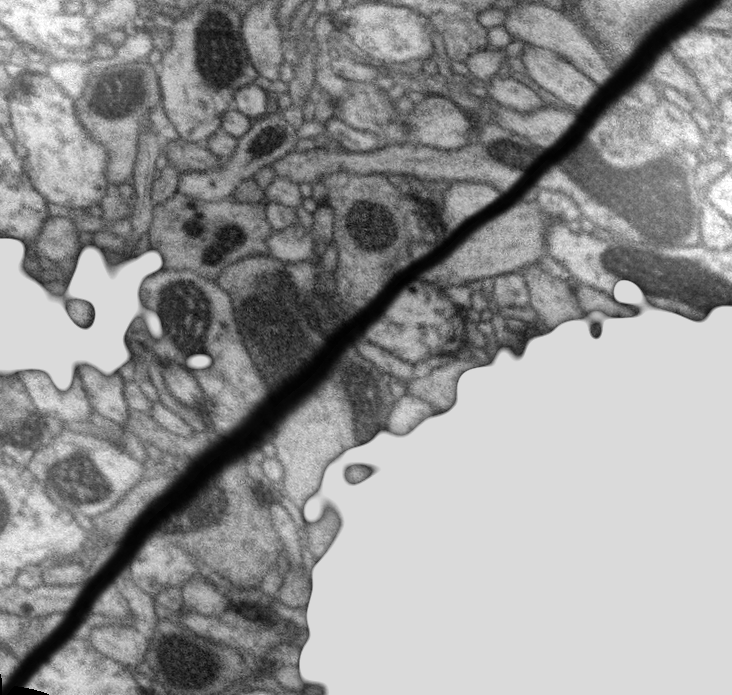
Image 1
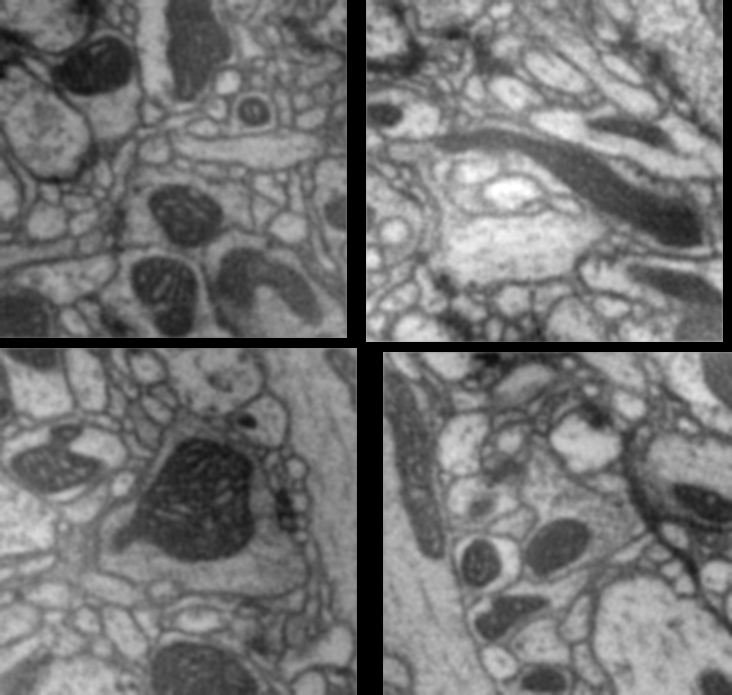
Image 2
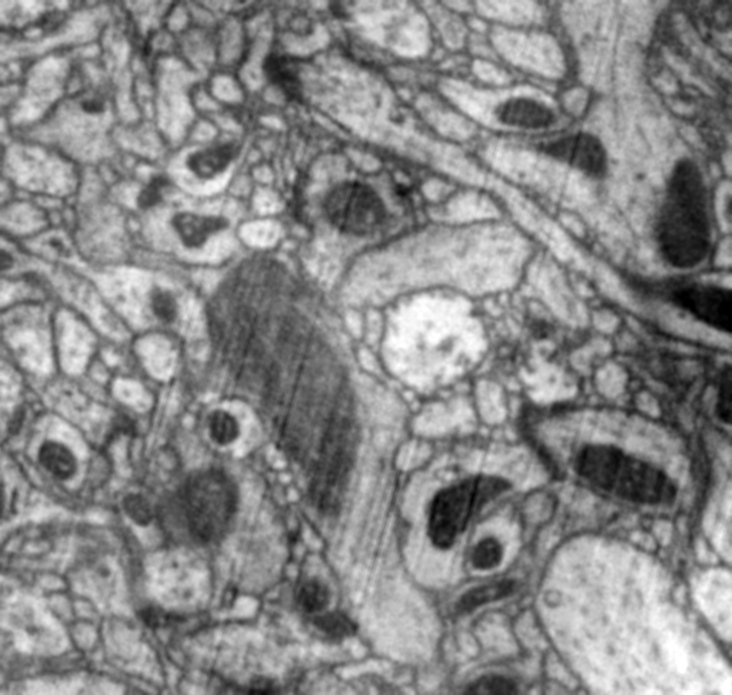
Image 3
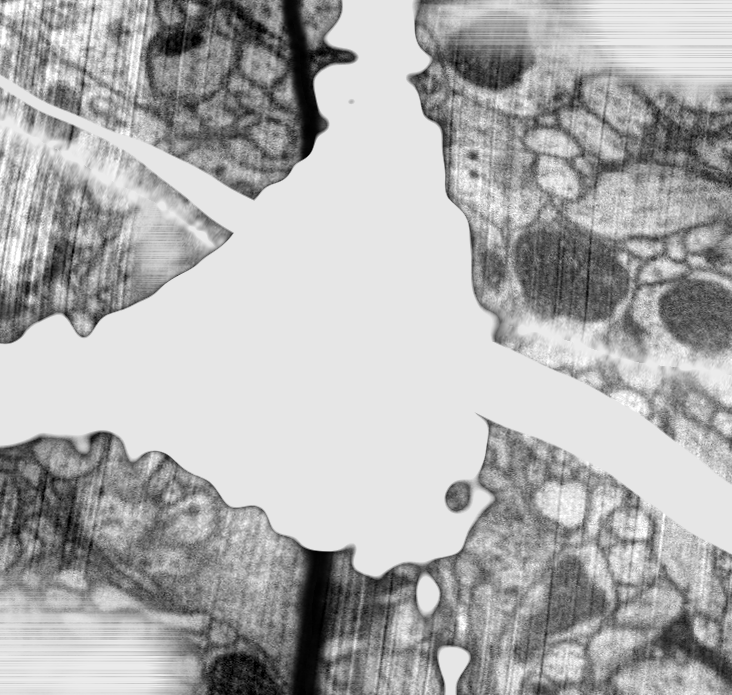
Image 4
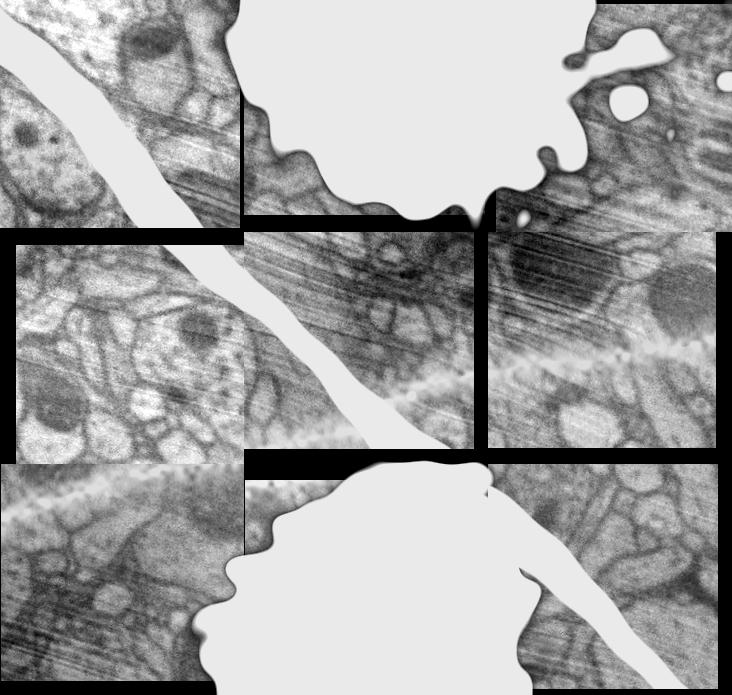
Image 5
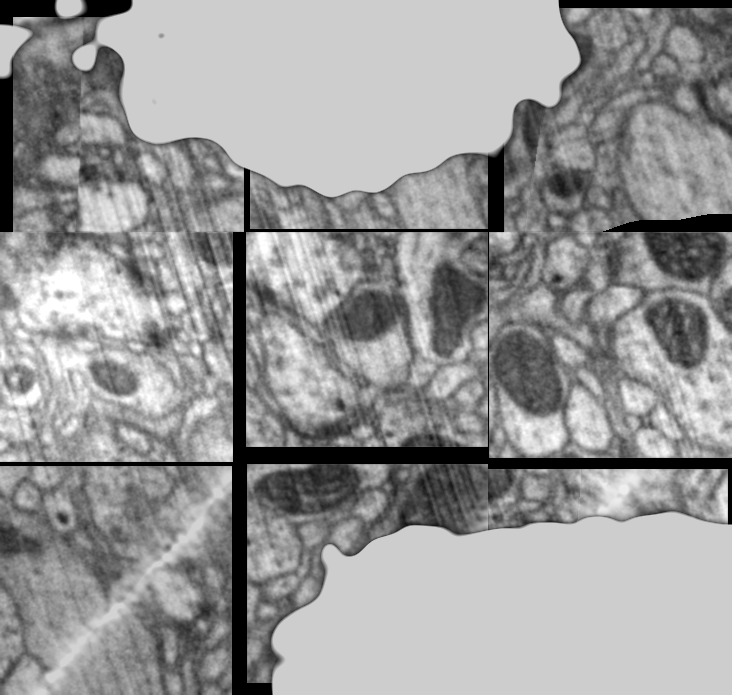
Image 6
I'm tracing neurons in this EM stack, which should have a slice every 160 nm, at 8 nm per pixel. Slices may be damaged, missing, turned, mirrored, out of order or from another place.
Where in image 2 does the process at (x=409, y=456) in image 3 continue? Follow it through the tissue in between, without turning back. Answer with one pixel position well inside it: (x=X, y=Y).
(x=458, y=448)

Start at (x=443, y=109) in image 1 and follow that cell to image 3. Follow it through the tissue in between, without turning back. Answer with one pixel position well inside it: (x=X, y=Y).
(x=447, y=123)

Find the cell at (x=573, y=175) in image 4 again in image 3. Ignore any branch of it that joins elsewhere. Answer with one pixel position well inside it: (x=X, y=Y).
(x=466, y=207)

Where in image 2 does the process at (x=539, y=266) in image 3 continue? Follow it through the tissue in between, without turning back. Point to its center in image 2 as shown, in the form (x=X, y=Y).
(x=573, y=331)

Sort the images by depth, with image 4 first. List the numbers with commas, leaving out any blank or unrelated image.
4, 5, 6, 2, 1, 3

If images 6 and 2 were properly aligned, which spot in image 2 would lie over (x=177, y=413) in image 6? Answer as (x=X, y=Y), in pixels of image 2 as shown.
(x=433, y=146)

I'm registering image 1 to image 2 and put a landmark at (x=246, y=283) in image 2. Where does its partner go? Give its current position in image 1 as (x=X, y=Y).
(x=282, y=308)

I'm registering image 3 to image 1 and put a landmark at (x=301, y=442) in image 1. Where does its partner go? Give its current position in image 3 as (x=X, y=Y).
(x=331, y=471)

